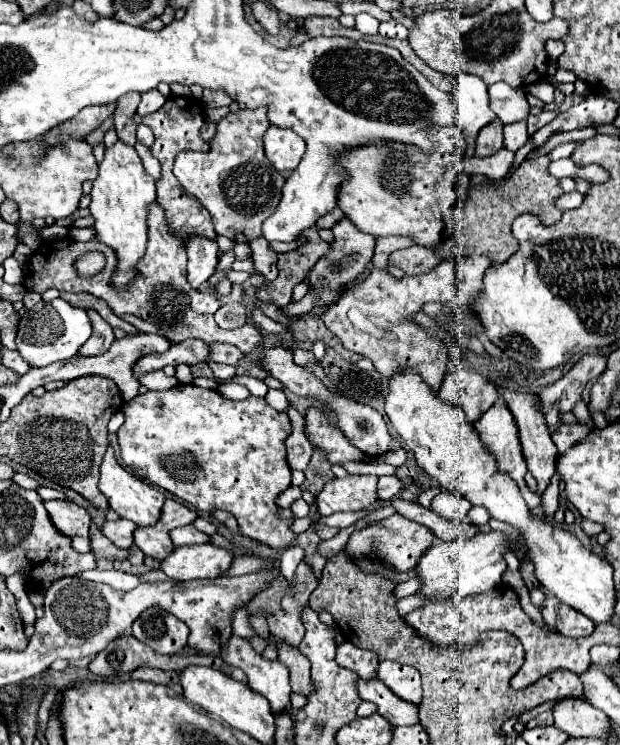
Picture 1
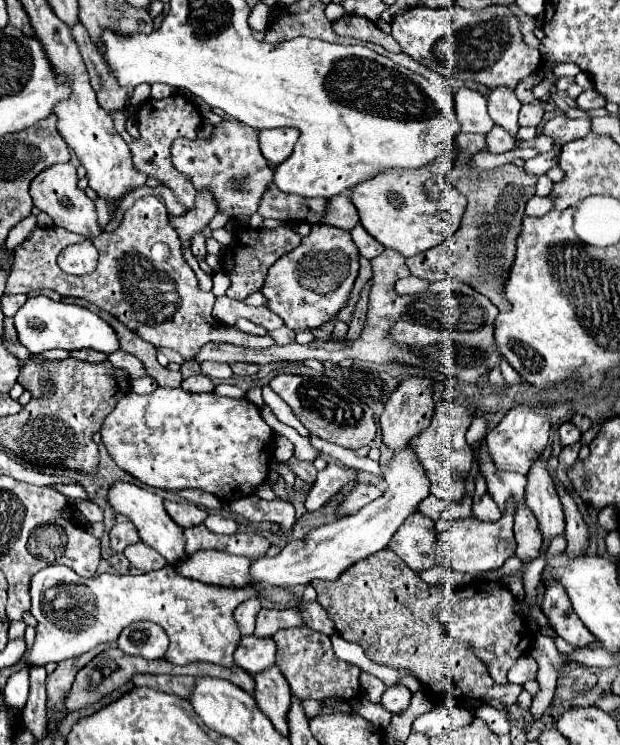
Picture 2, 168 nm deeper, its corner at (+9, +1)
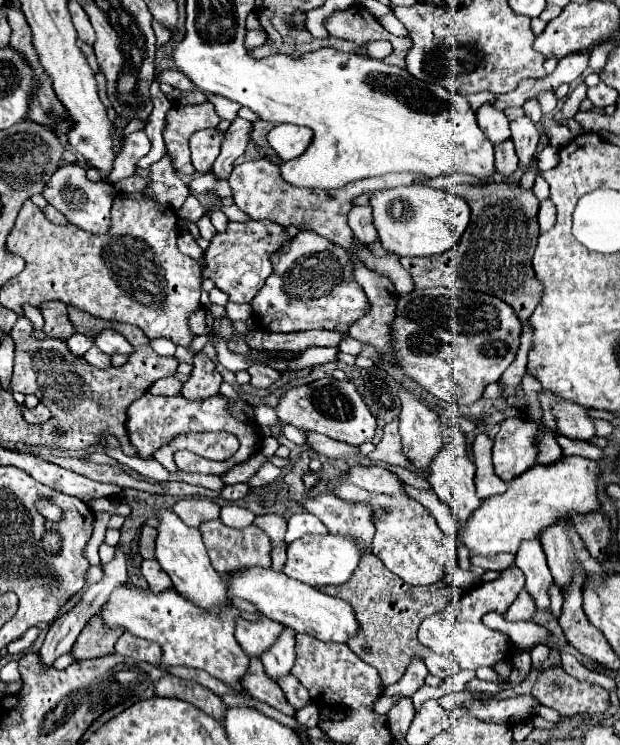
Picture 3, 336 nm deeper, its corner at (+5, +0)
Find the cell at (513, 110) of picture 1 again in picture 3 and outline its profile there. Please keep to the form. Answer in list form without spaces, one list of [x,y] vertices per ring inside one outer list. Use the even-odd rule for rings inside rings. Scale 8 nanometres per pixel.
[[[527,116],[511,120],[509,126],[511,126],[511,140],[513,140],[517,156],[519,156],[519,164],[525,166],[525,170],[527,170],[529,162],[535,154],[537,142],[539,142],[539,130]]]

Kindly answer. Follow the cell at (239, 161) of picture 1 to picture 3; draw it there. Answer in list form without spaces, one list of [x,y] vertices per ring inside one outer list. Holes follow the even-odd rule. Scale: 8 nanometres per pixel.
[[[217,128],[213,130],[201,130],[191,136],[189,148],[191,148],[191,162],[197,172],[207,174],[213,166],[213,160],[219,154],[219,148],[225,140],[225,132],[219,132]]]

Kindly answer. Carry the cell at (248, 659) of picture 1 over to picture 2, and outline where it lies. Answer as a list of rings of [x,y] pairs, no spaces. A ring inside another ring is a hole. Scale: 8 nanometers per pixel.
[[[245,635],[235,651],[235,665],[251,675],[271,667],[275,663],[275,641],[271,637]]]

